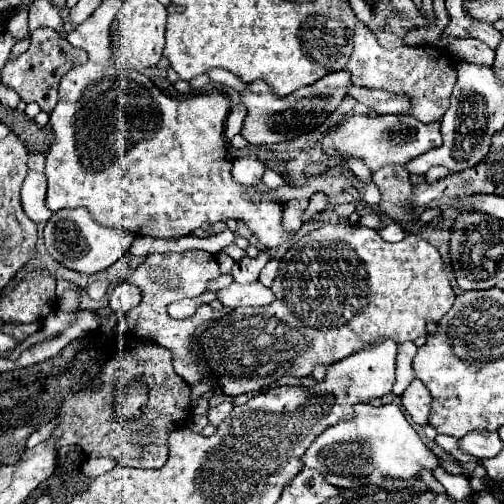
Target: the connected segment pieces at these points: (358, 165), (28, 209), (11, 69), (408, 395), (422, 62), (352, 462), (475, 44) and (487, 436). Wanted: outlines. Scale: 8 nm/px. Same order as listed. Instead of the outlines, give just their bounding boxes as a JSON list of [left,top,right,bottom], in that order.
[[349,159,371,183],[21,171,53,223],[3,29,87,113],[403,379,431,425],[347,21,455,123],[303,403,439,489],[449,39,495,67],[461,431,503,459]]

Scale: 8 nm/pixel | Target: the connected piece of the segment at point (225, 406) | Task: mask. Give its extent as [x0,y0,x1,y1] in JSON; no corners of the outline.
[207,401,233,427]

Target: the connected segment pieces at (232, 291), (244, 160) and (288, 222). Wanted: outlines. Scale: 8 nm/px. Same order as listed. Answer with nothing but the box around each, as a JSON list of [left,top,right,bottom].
[[217,281,275,309],[233,157,265,185],[282,199,309,231]]

